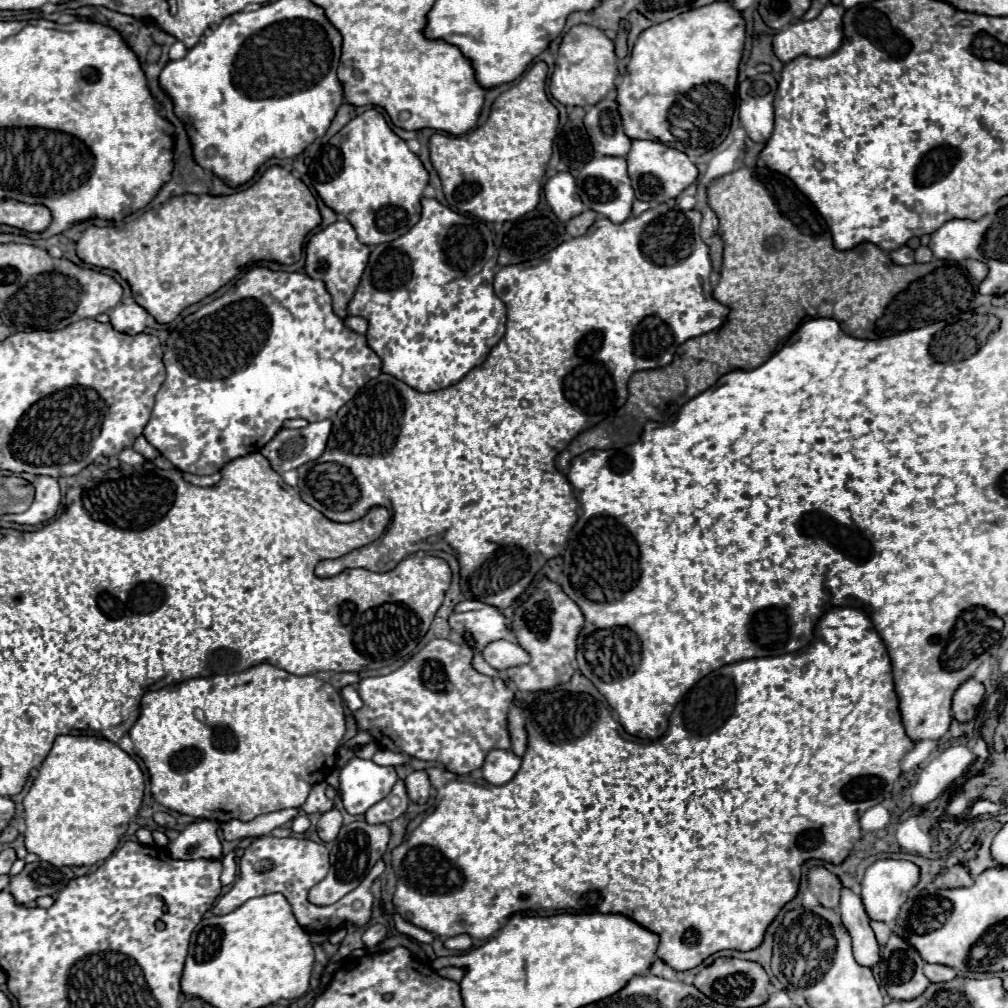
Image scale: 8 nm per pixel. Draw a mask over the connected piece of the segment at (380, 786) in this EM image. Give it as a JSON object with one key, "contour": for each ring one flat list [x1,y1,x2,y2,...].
{"contour":[[352,757,340,771,338,781,344,809,350,815,362,815,392,791,398,775,392,765,382,767,374,761]]}

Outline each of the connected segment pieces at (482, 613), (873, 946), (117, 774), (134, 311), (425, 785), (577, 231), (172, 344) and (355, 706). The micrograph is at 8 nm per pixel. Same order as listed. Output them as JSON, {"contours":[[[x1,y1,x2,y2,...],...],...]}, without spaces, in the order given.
{"contours":[[[460,601,448,621,450,627,460,635,464,631,470,631,478,651,482,651,484,645,488,645,490,641,506,637,502,613,496,607,490,607,480,601]],[[844,887,840,893,838,911,844,927,852,937,852,949,854,949,856,961,860,965,874,967,880,961,880,947,870,927,870,917,862,905,862,897]],[[60,735,24,797,28,853,55,867,92,866,108,859,144,797,138,763,116,743,90,735]],[[120,303,110,311,110,323,116,331,124,331,128,335,142,333,146,329,148,313,138,303]],[[412,771,408,777,406,777,406,789,408,789,408,797,414,801,414,803,426,803,428,797,430,797,430,779,428,779,428,773,426,771]],[[584,211,584,213,580,213,578,217,570,219,570,221,566,223,566,231,568,231,568,235,572,235,572,237,584,235,586,229,594,223,594,219,596,219,596,213,594,213,594,211]],[[254,267,248,273,244,273,222,297,216,297,214,301,202,305,192,315,186,315,176,329,170,333,166,341,164,351,164,367,166,367,166,379,156,393,156,403,152,409,152,417,144,429,144,437,148,443,152,443,162,457,172,461,176,469,196,473,196,475,212,475,218,473,226,463,230,463,236,457,260,451,282,427,282,423,290,417,302,417,306,421,322,421,330,419,338,413,338,409,348,403,360,387,368,383,368,379,374,379,382,371,382,359,368,347,366,335,354,333,344,325,344,319,340,319,332,311,332,297,320,279,312,279,306,273,286,273,286,271,272,271,268,267]],[[344,687,342,697,344,697,350,711,358,711,362,707,362,699,360,699,360,695,358,695,358,691,354,687]]]}

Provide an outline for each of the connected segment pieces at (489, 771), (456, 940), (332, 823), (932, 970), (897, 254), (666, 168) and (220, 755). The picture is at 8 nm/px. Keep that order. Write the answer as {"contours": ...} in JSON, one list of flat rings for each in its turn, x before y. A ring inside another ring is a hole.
{"contours":[[[492,749,482,765,482,777,492,785,508,783,520,769,520,757,510,749]],[[466,933,464,935,456,935,456,937,450,937,444,941,444,945,452,951,468,951,474,943,472,943,472,937,468,937]],[[332,809,332,811,322,813,322,817,316,825,316,833,324,843,328,843,328,841,336,839,340,827,342,827,342,815,340,815,338,809]],[[926,963,924,965,924,975,932,981,932,983,940,983,940,981,952,981,958,971,948,967,948,965,932,965,932,963]],[[904,245,904,247,900,247,900,249,894,249,894,251,890,251,888,255,892,257,892,261,894,261,896,265,910,265,910,263,914,263,914,251,912,251,908,245]],[[646,139,632,141,632,149,626,161,628,161,628,175,636,191,636,199,642,199,642,201,666,201,668,197,674,199,698,177,698,169,688,159,688,155,660,141,646,141]],[[260,663,256,667,250,667,242,673,232,673,232,675,212,675,212,677,198,677,198,679,188,679,176,685,166,685,156,691,144,693,140,701,140,717,128,731,136,755,146,763,148,773,150,773,150,791,154,799,178,813,196,817,196,819,214,819,218,823,230,821,230,819,240,819,240,821,250,821,260,813,270,813,278,809,288,809,288,807,302,807,312,785,318,781,324,781,326,775,334,769,336,761,336,749,340,747,340,741,346,733,344,725,344,705,338,689,334,689,328,681,322,681,318,675,292,675,280,667,274,667,270,663],[202,711,204,717,198,717,196,713]]]}

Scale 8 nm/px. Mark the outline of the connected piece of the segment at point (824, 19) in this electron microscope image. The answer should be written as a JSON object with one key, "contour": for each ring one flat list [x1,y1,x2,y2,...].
{"contour":[[826,5,822,13,816,19,810,21,796,21,784,31,778,31,774,35,774,53,782,63,788,63,796,59,798,55,810,55,810,57,828,57,832,55,840,45,842,45,842,15,844,15,842,5]]}

